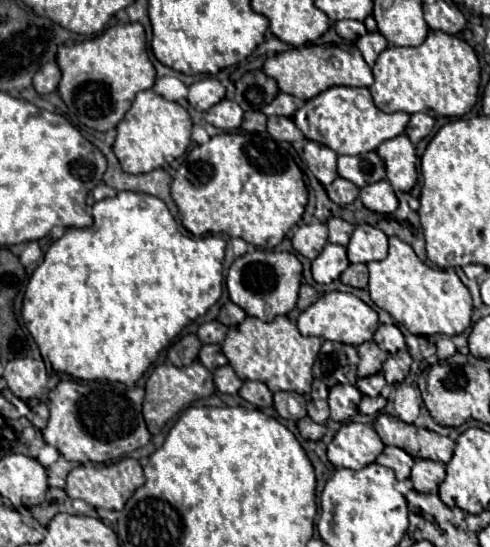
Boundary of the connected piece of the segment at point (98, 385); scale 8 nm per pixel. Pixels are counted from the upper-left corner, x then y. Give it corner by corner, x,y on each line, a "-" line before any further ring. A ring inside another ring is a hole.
60,381
50,391
50,419
44,433
44,441
60,451
60,455
68,461
80,463
104,463
112,459
120,459
126,453
132,453
138,447
144,447
150,441
150,433
146,429
142,417
142,387
126,387
122,383
112,381

